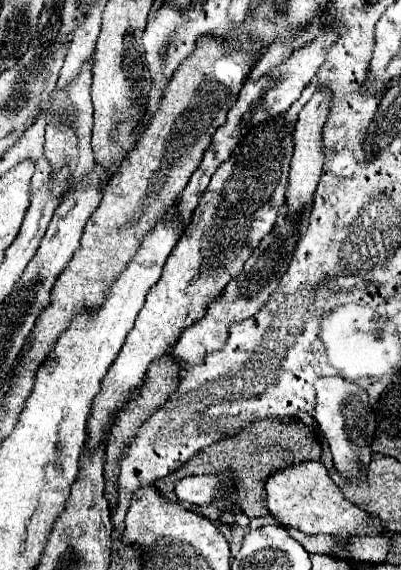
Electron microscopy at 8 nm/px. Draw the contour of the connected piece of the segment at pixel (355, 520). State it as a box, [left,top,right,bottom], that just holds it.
[265,462,383,540]

